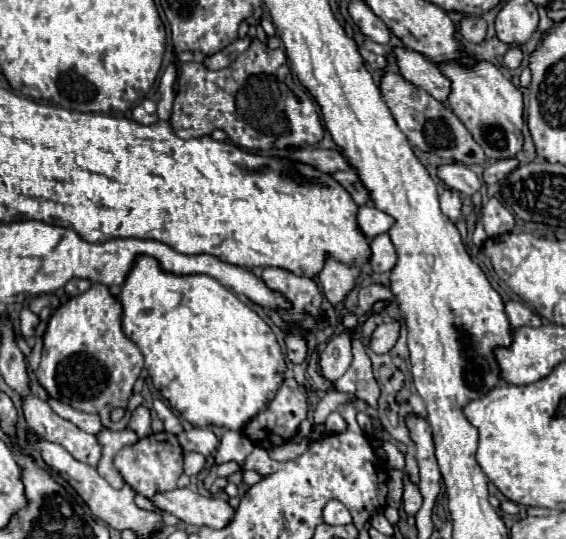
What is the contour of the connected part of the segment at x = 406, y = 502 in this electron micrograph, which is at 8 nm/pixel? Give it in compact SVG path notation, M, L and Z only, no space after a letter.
M404 480L404 498L402 498L402 506L406 516L416 516L416 512L422 506L422 496L418 492L418 486L410 484L410 480Z

